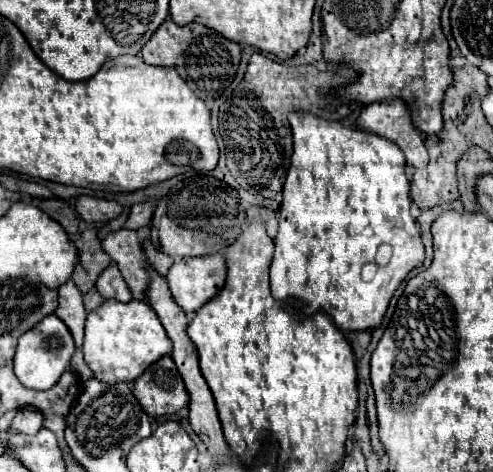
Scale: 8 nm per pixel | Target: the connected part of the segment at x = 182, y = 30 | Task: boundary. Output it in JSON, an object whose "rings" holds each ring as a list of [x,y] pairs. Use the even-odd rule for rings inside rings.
{"rings":[[[167,18],[151,36],[151,40],[143,46],[141,58],[147,64],[177,68],[179,74],[185,78],[187,86],[201,100],[213,100],[219,98],[223,90],[233,82],[241,58],[241,46],[203,24],[191,22],[185,26],[177,26],[171,18]]]}

